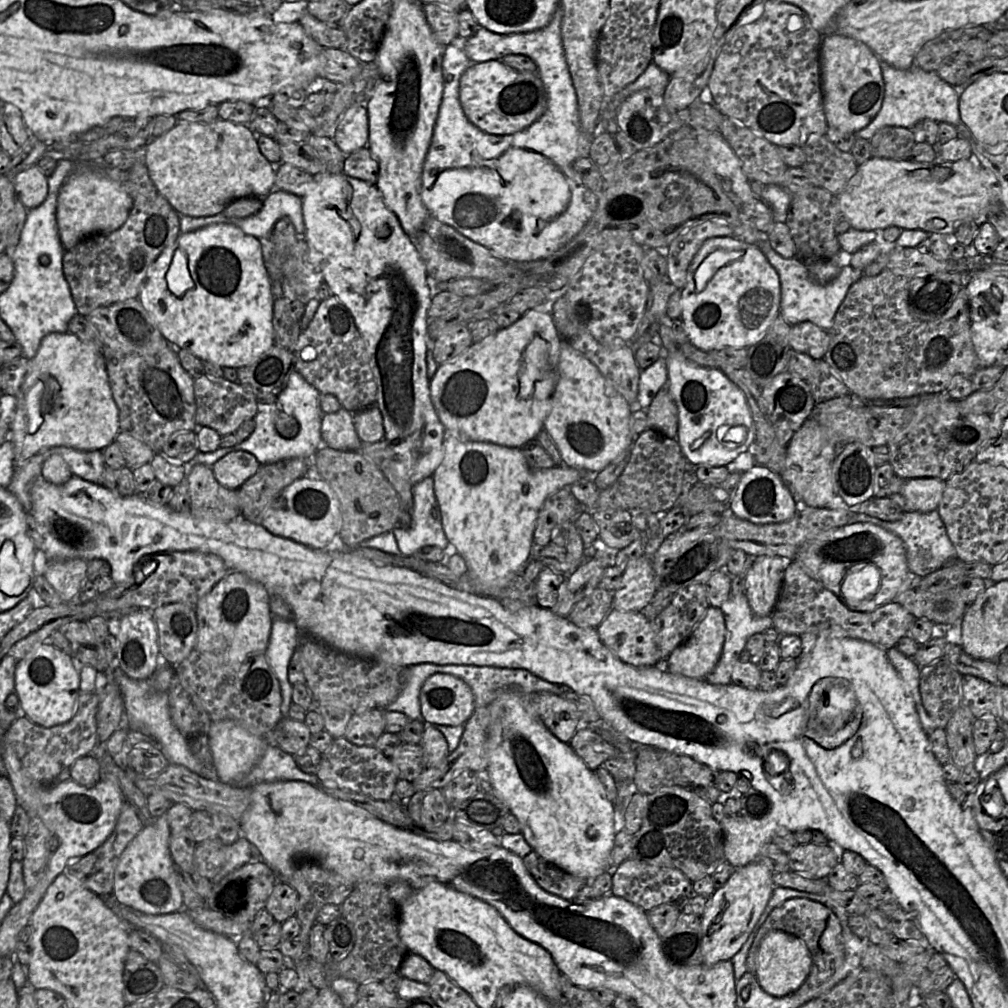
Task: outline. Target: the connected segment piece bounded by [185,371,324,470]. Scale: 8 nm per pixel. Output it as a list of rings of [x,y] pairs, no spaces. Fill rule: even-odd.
[[[292,371],[286,388],[271,404],[258,404],[255,429],[243,442],[228,448],[218,448],[214,452],[198,452],[187,464],[189,467],[202,464],[212,467],[219,459],[235,451],[245,451],[252,454],[260,465],[273,464],[292,458],[309,458],[322,446],[321,421],[324,413],[320,408],[320,393],[310,385],[301,374]]]

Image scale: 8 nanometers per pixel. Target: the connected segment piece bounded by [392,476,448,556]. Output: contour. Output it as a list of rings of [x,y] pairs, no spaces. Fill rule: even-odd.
[[[432,476],[414,484],[412,495],[411,526],[407,529],[395,527],[392,530],[401,554],[403,556],[413,556],[426,545],[445,549],[448,539],[442,527]]]

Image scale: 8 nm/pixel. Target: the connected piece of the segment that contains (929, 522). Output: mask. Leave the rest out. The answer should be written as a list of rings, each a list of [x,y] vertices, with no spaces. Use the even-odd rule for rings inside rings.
[[[853,510],[851,523],[862,522],[883,527],[902,539],[906,548],[908,568],[912,576],[927,576],[942,568],[948,562],[958,559],[956,549],[947,534],[945,524],[937,510],[927,513],[917,511],[905,512],[900,520],[894,522],[883,521]]]

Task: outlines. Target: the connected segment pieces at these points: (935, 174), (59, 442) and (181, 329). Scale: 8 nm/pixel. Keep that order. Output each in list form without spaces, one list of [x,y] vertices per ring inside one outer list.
[[[871,157],[858,165],[847,187],[837,197],[841,213],[852,228],[883,230],[897,226],[950,238],[962,221],[987,221],[989,211],[999,205],[999,185],[990,170],[975,166],[970,160],[919,163]]]
[[[69,332],[50,333],[43,338],[36,355],[29,360],[29,369],[21,388],[4,411],[4,417],[10,424],[15,465],[51,447],[93,451],[104,450],[115,442],[120,432],[119,410],[111,392],[102,350],[97,341],[83,341]]]
[[[215,224],[199,230],[180,234],[176,241],[167,247],[149,267],[137,299],[149,314],[157,328],[176,349],[186,349],[202,361],[211,362],[221,368],[241,368],[254,363],[264,352],[274,345],[273,303],[270,278],[264,266],[262,249],[259,240],[244,234],[239,228],[229,224]]]

